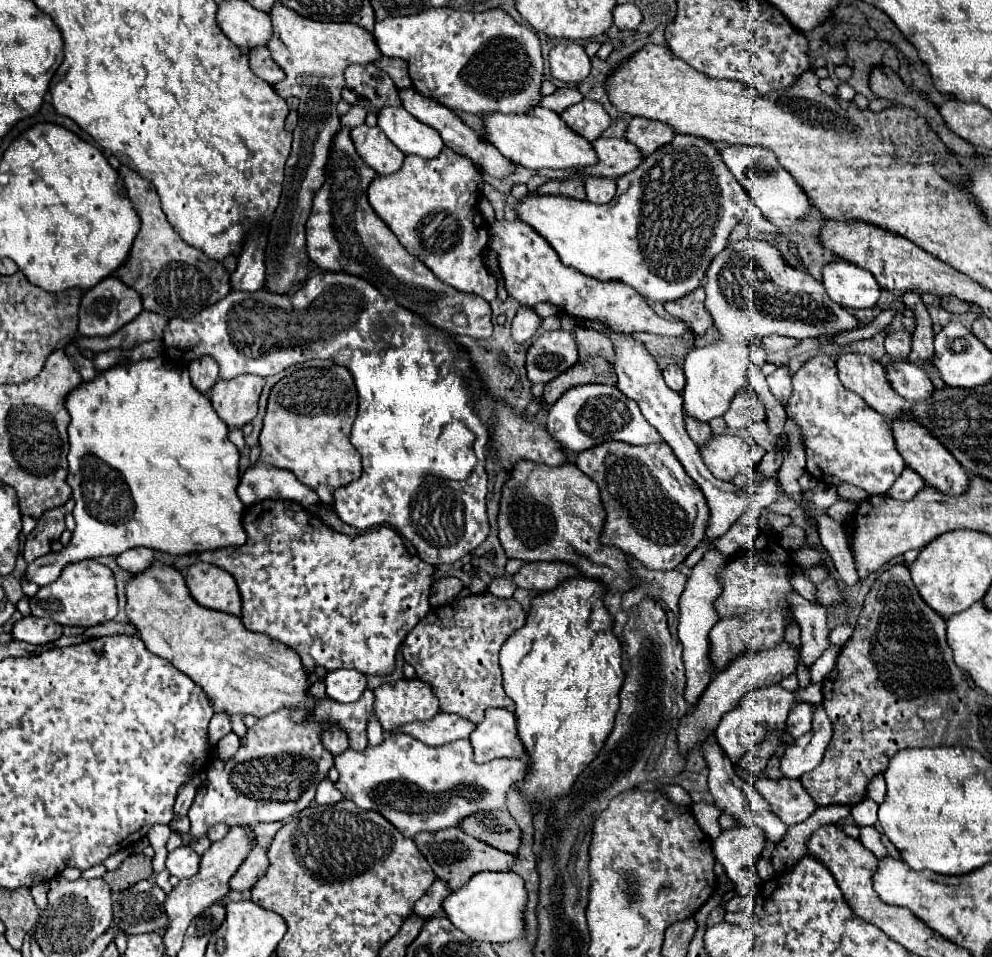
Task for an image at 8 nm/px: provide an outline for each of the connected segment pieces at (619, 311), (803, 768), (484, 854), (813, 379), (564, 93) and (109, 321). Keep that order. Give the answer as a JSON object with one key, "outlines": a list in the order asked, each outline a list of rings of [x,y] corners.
{"outlines":[[[[494,222],[490,226],[490,246],[498,252],[500,270],[504,274],[508,294],[522,306],[536,306],[538,302],[554,304],[562,314],[578,320],[602,322],[614,334],[636,334],[650,332],[658,336],[682,336],[690,328],[684,322],[668,322],[654,314],[646,304],[646,298],[636,294],[628,284],[622,282],[600,282],[592,280],[576,270],[564,266],[554,248],[528,224],[516,222]]],[[[818,706],[814,714],[814,728],[786,746],[784,756],[780,758],[782,774],[786,778],[800,778],[802,774],[814,770],[814,766],[820,764],[830,738],[832,738],[830,718],[826,716],[824,708]]],[[[448,828],[448,830],[438,830],[438,832],[420,832],[414,838],[416,846],[420,852],[424,852],[424,856],[428,858],[432,870],[436,872],[438,878],[446,880],[450,884],[452,890],[462,888],[474,874],[478,872],[488,872],[488,870],[500,870],[500,872],[512,872],[514,864],[516,864],[516,856],[496,850],[488,844],[484,844],[482,840],[468,836],[464,830],[460,828]]],[[[816,356],[808,360],[794,374],[792,382],[794,382],[792,384],[794,394],[792,394],[792,402],[788,402],[788,414],[792,414],[796,424],[804,430],[806,470],[810,472],[810,476],[814,476],[820,482],[832,482],[832,478],[836,478],[838,482],[848,482],[858,488],[864,488],[868,494],[886,494],[890,486],[898,480],[906,464],[892,442],[890,424],[884,420],[884,416],[872,410],[858,394],[844,390],[842,382],[836,378],[834,358],[830,356]]],[[[558,88],[552,96],[544,96],[544,102],[540,106],[560,114],[562,110],[568,110],[572,104],[582,102],[582,100],[584,100],[584,96],[576,88]]],[[[108,276],[104,280],[100,280],[94,288],[84,292],[82,306],[80,306],[78,332],[82,336],[110,336],[116,330],[120,330],[124,324],[132,322],[132,318],[136,318],[140,312],[142,312],[140,294],[136,294],[136,290],[132,290],[130,286],[120,282],[116,276]]]]}

